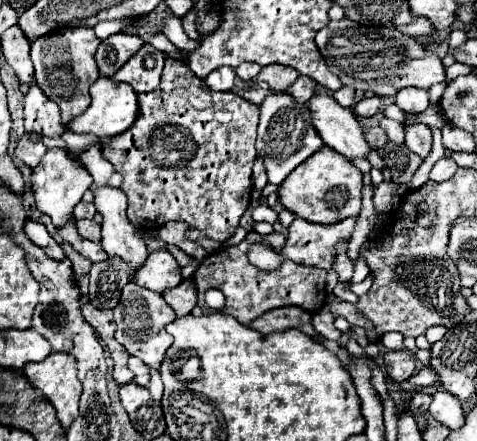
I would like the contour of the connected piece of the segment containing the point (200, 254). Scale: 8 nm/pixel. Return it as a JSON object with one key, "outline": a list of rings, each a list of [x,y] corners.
{"outline":[[[169,221],[167,225],[163,225],[161,229],[159,229],[159,237],[161,237],[161,241],[165,241],[165,243],[169,243],[169,245],[177,245],[179,249],[183,249],[185,253],[189,253],[189,255],[193,255],[195,259],[203,259],[207,253],[205,253],[205,249],[197,243],[197,241],[191,241],[189,237],[187,237],[187,231],[189,231],[191,227],[185,223],[185,221]]]}

